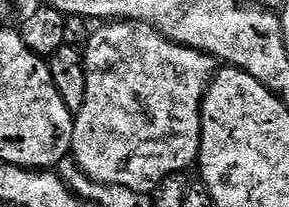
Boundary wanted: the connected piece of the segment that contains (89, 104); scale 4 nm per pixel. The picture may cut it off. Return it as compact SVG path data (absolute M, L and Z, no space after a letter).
M113 20L108 24L101 24L97 31L89 38L89 43L83 46L85 55L85 71L87 72L87 96L83 100L83 108L76 111L73 119L73 149L71 154L77 159L78 168L94 182L107 185L125 185L127 188L148 191L155 188L164 178L172 174L188 171L189 165L198 161L201 152L201 102L209 83L215 73L215 58L205 54L202 50L193 50L190 46L181 46L170 38L165 38L144 22L131 22L128 20Z

